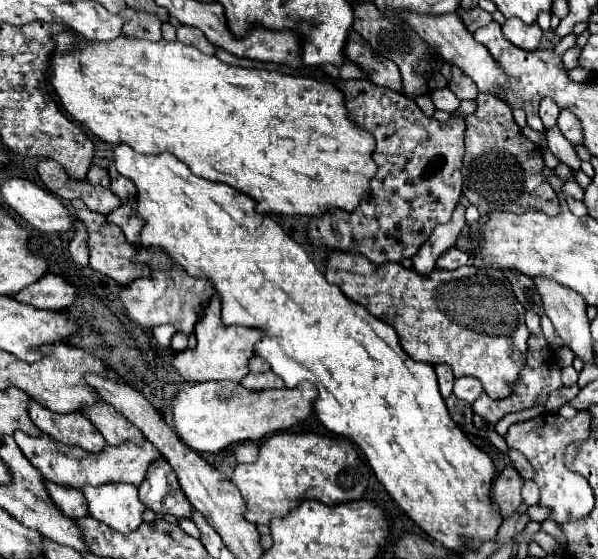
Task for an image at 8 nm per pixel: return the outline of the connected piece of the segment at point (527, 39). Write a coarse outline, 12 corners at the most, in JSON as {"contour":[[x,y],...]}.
{"contour":[[511,17],[503,35],[519,49],[535,51],[543,31]]}

